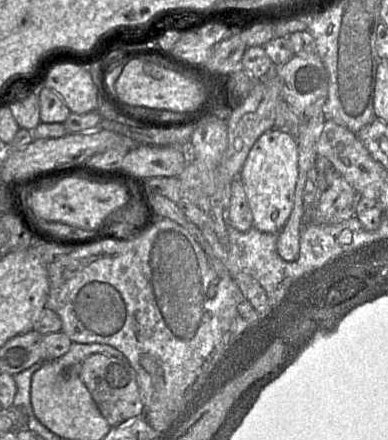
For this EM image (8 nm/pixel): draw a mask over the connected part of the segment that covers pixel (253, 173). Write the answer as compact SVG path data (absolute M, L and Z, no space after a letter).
M272 128L263 133L251 148L240 171L241 180L257 230L278 234L293 209L298 178L298 148L295 137L287 131Z

